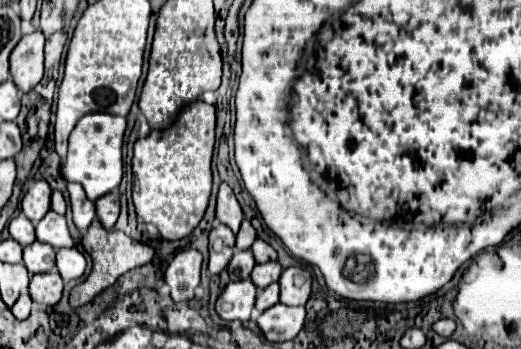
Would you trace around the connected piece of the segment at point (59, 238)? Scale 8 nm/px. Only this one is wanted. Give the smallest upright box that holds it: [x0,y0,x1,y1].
[35,210,73,250]

